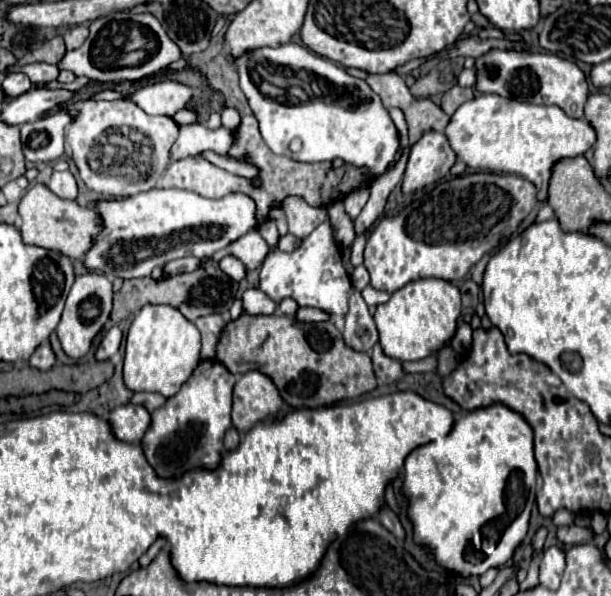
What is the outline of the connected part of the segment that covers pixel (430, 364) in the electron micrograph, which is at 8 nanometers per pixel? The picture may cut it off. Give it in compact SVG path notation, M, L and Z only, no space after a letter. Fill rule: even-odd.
M428 356L425 359L415 362L404 362L402 367L406 373L424 373L434 371L437 367L435 356Z

